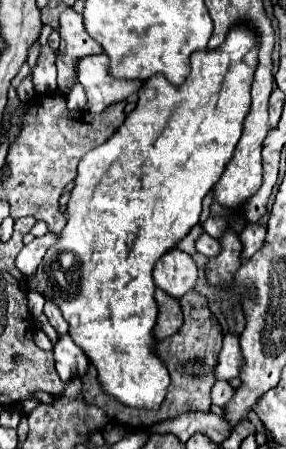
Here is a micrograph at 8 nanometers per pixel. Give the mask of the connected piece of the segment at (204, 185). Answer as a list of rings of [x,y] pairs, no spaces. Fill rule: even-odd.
[[[240,22],[232,26],[224,44],[214,50],[196,50],[190,56],[192,72],[184,84],[174,86],[162,74],[144,82],[144,88],[138,92],[136,108],[128,114],[118,132],[80,160],[74,188],[70,190],[70,200],[66,204],[68,222],[30,282],[34,292],[58,304],[70,326],[72,340],[96,366],[98,382],[104,392],[126,406],[154,410],[166,396],[170,376],[162,360],[152,352],[152,328],[158,314],[152,270],[160,256],[174,250],[192,226],[198,224],[204,196],[220,180],[226,164],[232,160],[234,148],[242,136],[244,118],[250,112],[250,86],[258,66],[258,50],[258,32],[250,24]],[[64,250],[74,252],[80,270],[80,282],[76,282],[74,288],[60,288],[50,280],[52,266]]]

